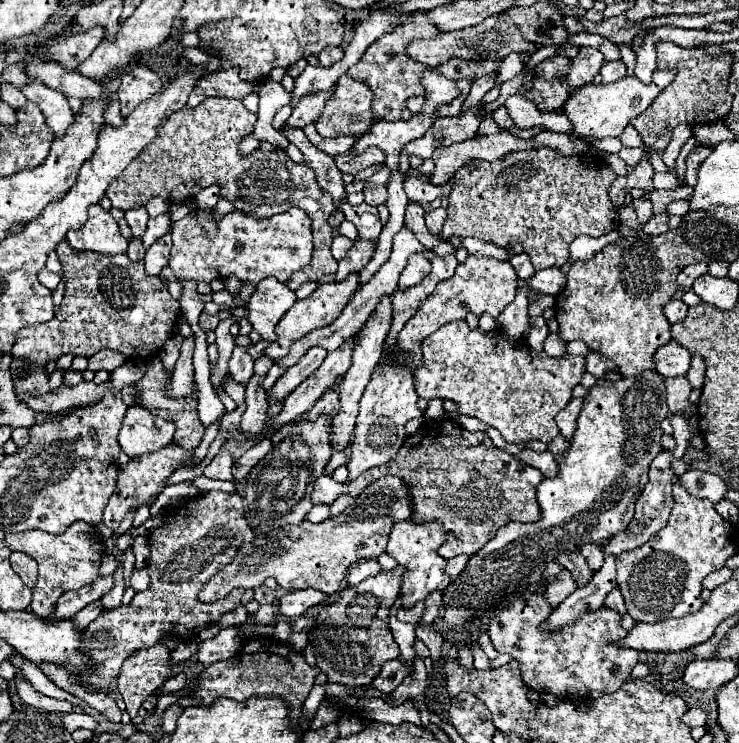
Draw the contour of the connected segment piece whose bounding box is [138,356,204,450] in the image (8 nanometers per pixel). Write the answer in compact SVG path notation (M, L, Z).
M156 356L156 358L148 364L146 374L142 376L142 380L138 382L138 386L140 386L140 390L142 390L142 402L140 402L140 406L148 408L154 416L160 416L160 418L164 418L164 420L172 420L176 426L174 440L176 440L180 446L184 446L186 450L188 450L188 448L196 448L196 446L200 444L202 436L204 436L204 424L200 422L198 412L196 412L198 390L196 390L196 394L194 394L192 398L168 398L168 396L164 396L164 382L166 382L168 378L170 378L170 372L164 370L162 360Z

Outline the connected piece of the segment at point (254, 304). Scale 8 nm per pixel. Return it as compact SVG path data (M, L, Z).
M264 278L252 298L244 304L246 318L252 328L268 342L276 340L274 326L284 316L284 312L296 302L296 294L276 278Z

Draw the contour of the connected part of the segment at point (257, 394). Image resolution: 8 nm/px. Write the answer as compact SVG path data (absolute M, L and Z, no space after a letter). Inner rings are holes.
M260 356L254 364L254 376L246 384L246 410L244 410L242 422L240 422L240 428L246 438L254 438L262 430L262 424L266 420L268 402L266 402L266 390L264 390L262 382L272 364L274 364L272 358Z

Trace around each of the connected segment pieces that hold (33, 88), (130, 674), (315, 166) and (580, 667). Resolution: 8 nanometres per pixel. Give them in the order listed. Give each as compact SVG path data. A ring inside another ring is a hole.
M36 78L28 86L24 86L22 92L42 110L48 128L52 128L54 138L62 138L62 134L66 134L68 126L72 126L74 122L74 112L68 106L68 98L56 90L46 88Z
M156 644L148 650L136 650L130 654L116 678L116 688L126 704L126 712L130 718L138 714L140 704L156 692L156 688L174 676L176 664L170 662L172 650L168 646Z
M282 126L280 130L282 130L282 134L288 138L288 142L292 142L292 144L298 146L298 150L300 150L302 156L304 156L304 164L314 170L320 188L322 188L326 194L332 196L334 208L340 210L346 192L344 192L342 172L338 170L334 158L328 156L328 154L324 154L324 152L320 152L320 150L304 136L304 132L302 132L300 128L286 128L286 126Z
M526 592L492 620L488 634L494 648L500 654L512 654L512 658L520 664L522 680L536 692L548 692L560 700L594 700L616 692L630 678L632 668L638 664L636 650L626 650L612 644L626 634L626 630L620 626L618 612L604 606L598 612L580 616L558 632L544 634L540 626L550 616L550 612L552 608L544 592Z

